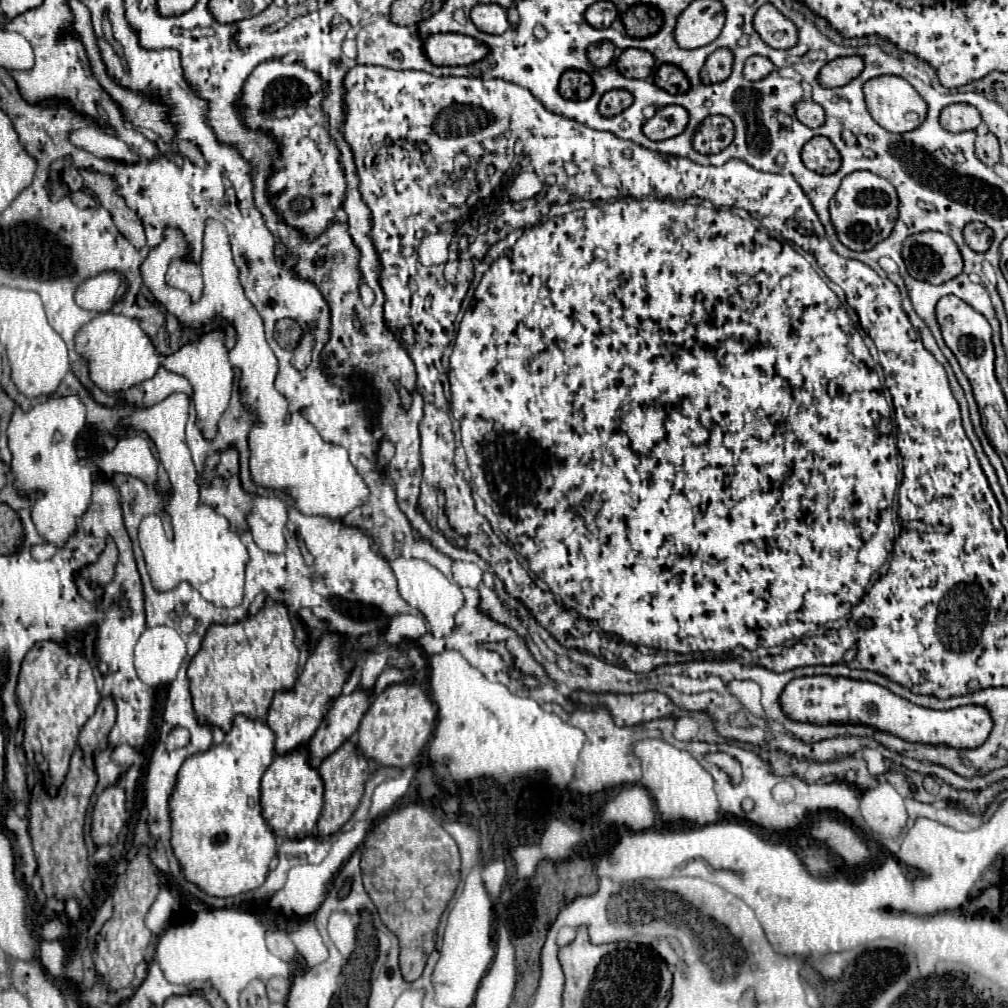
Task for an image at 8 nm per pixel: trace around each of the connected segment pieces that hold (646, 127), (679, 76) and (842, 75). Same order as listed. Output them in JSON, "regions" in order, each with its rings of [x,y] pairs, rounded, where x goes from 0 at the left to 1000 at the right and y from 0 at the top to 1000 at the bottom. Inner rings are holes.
{"regions":[[[[658,105],[638,123],[638,133],[644,139],[664,139],[674,135],[684,121],[684,111],[678,105]]],[[[668,63],[654,65],[648,79],[654,87],[662,89],[664,93],[680,93],[684,89],[684,79],[682,79],[680,71]]],[[[834,56],[834,58],[828,58],[814,67],[813,81],[818,87],[838,85],[840,81],[850,77],[856,71],[856,67],[858,67],[858,63],[856,63],[854,56]]]]}

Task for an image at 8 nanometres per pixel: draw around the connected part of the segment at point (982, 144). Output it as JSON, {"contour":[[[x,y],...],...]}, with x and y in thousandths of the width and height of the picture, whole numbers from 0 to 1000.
{"contour":[[[979,131],[975,135],[969,135],[969,139],[967,139],[967,153],[979,165],[985,165],[985,163],[993,161],[993,147],[991,147],[989,135],[983,133],[983,131]]]}

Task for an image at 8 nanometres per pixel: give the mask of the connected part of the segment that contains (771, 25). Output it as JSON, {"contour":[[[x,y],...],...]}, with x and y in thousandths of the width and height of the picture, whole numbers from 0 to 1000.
{"contour":[[[757,4],[747,20],[749,30],[753,32],[755,40],[761,42],[765,48],[787,48],[791,44],[793,38],[793,30],[791,26],[777,16],[767,4]]]}

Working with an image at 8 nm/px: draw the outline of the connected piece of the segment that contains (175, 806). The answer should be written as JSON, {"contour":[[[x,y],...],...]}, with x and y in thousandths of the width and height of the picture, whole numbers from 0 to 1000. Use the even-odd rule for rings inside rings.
{"contour":[[[235,710],[223,734],[209,740],[205,746],[188,750],[176,770],[176,782],[168,794],[170,800],[170,839],[178,853],[184,871],[195,877],[207,889],[235,889],[253,883],[263,875],[267,855],[275,847],[273,825],[261,812],[259,802],[259,772],[273,750],[273,726],[261,714]]]}

